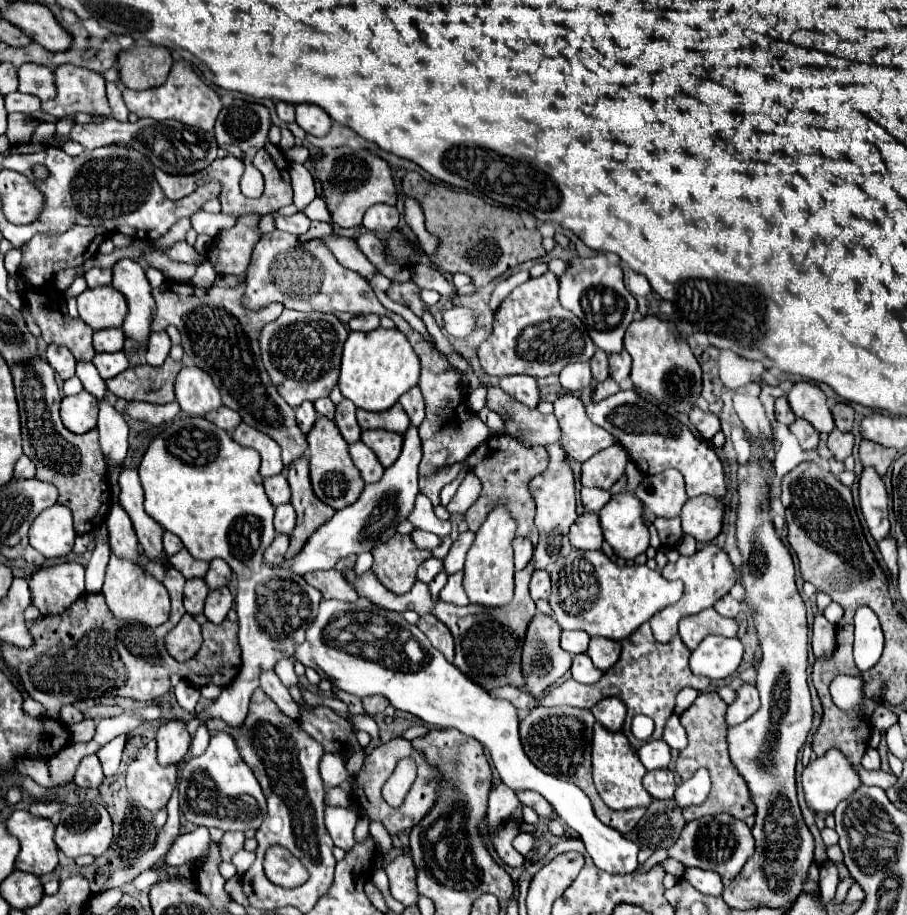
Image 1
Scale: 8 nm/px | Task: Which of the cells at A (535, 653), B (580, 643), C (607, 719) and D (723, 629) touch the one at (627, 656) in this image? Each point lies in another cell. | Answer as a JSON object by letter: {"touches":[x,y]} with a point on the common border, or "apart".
{"A":{"touches":[542,695]},"B":"apart","C":{"touches":[618,698]},"D":{"touches":[684,643]}}

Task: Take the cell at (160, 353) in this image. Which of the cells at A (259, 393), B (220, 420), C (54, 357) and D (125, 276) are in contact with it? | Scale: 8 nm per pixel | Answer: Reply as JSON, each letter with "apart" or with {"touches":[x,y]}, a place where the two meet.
{"A":{"touches":[157,331]},"B":"apart","C":"apart","D":{"touches":[147,342]}}

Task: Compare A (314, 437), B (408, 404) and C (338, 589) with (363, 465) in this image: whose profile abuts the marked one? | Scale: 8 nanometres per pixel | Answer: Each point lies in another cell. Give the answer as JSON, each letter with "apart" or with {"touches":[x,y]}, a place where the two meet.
{"A":{"touches":[354,465]},"B":"apart","C":"apart"}

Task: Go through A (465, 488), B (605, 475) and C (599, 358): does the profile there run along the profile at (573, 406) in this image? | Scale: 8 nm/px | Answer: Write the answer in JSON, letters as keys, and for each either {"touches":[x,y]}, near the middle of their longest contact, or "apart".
{"A":"apart","B":{"touches":[598,451]},"C":"apart"}

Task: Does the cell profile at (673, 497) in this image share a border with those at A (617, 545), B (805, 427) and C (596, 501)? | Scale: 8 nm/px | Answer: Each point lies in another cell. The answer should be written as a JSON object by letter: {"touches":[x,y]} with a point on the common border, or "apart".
{"A":{"touches":[640,500]},"B":"apart","C":"apart"}

